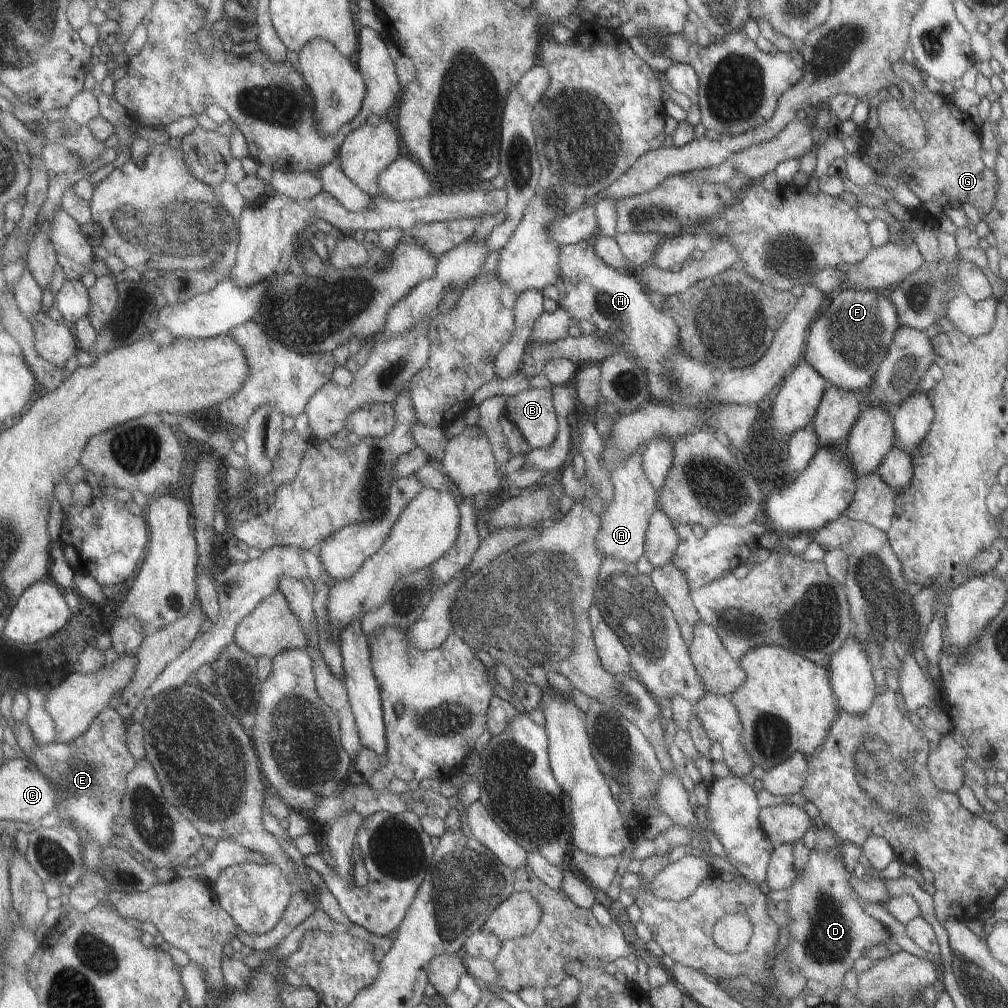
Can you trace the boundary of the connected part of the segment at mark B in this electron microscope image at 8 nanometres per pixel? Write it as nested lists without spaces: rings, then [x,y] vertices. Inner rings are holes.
[[[529,387],[505,399],[502,415],[516,424],[531,449],[546,449],[554,444],[560,424],[551,389]]]

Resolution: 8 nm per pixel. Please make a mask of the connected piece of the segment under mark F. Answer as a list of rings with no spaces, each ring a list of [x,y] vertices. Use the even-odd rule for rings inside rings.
[[[846,288],[828,304],[826,312],[810,324],[802,361],[814,368],[828,386],[840,390],[866,392],[872,386],[874,370],[882,362],[888,346],[900,328],[898,310],[885,292]]]

